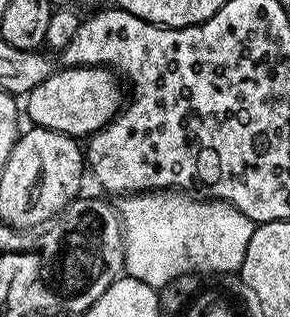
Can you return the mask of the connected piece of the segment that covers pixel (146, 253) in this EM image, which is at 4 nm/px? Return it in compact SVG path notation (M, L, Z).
M187 191L132 193L118 198L123 225L123 268L126 276L141 279L157 291L186 273L238 274L256 222L227 201L204 199Z

